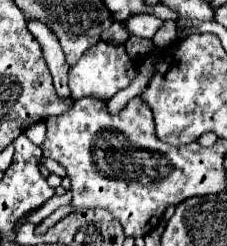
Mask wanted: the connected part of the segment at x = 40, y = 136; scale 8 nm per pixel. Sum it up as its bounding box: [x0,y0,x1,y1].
[25,121,45,145]

